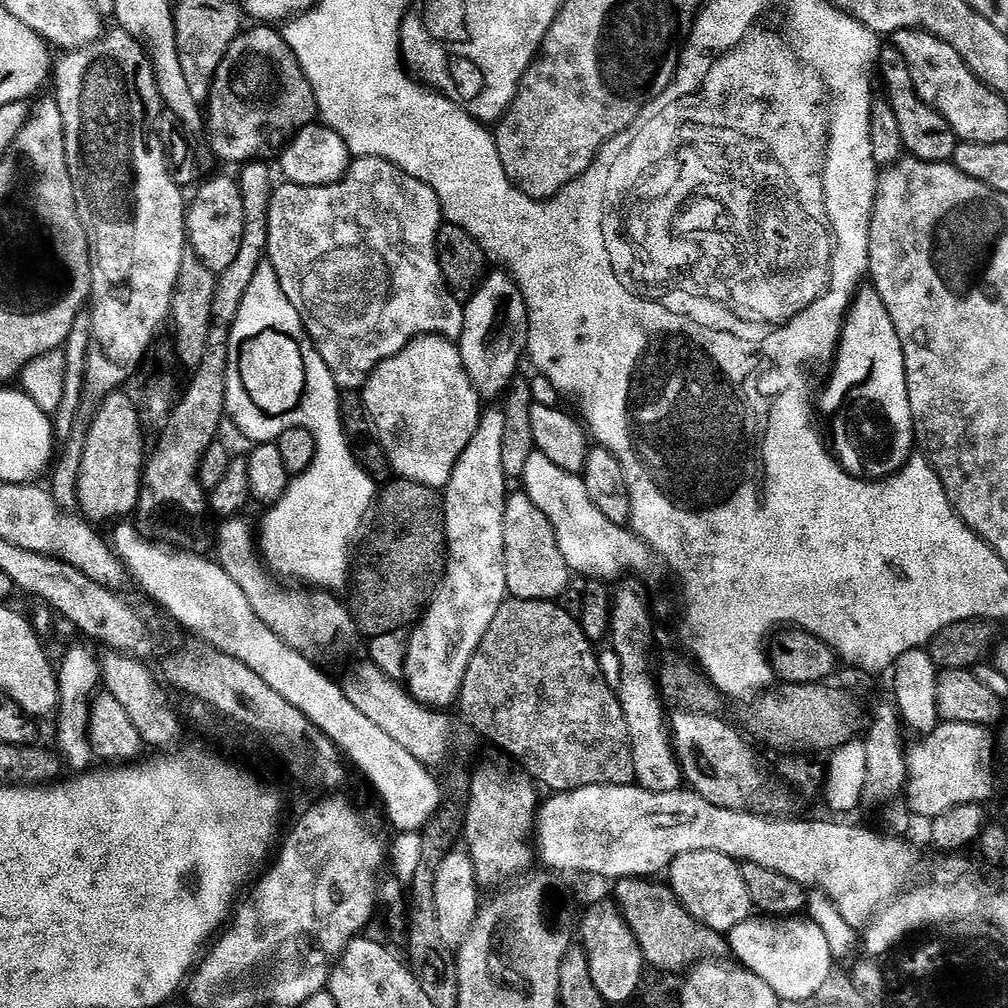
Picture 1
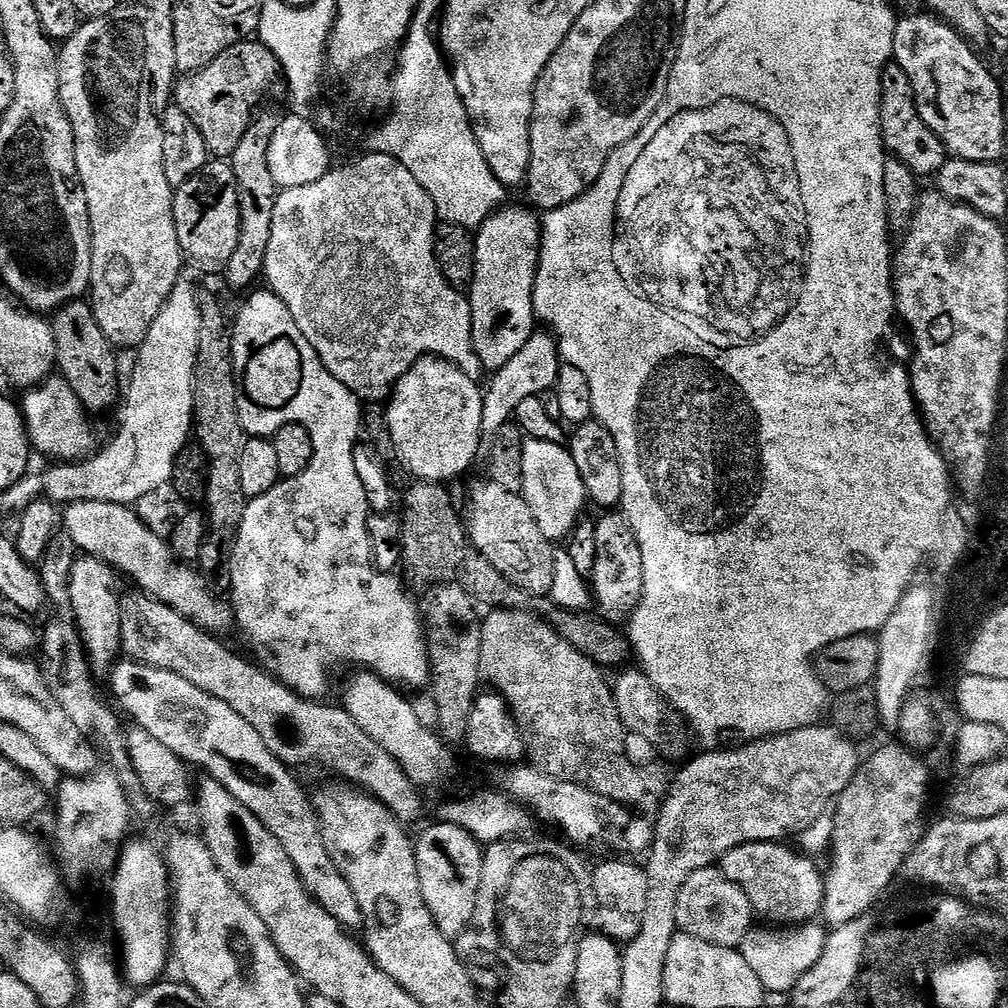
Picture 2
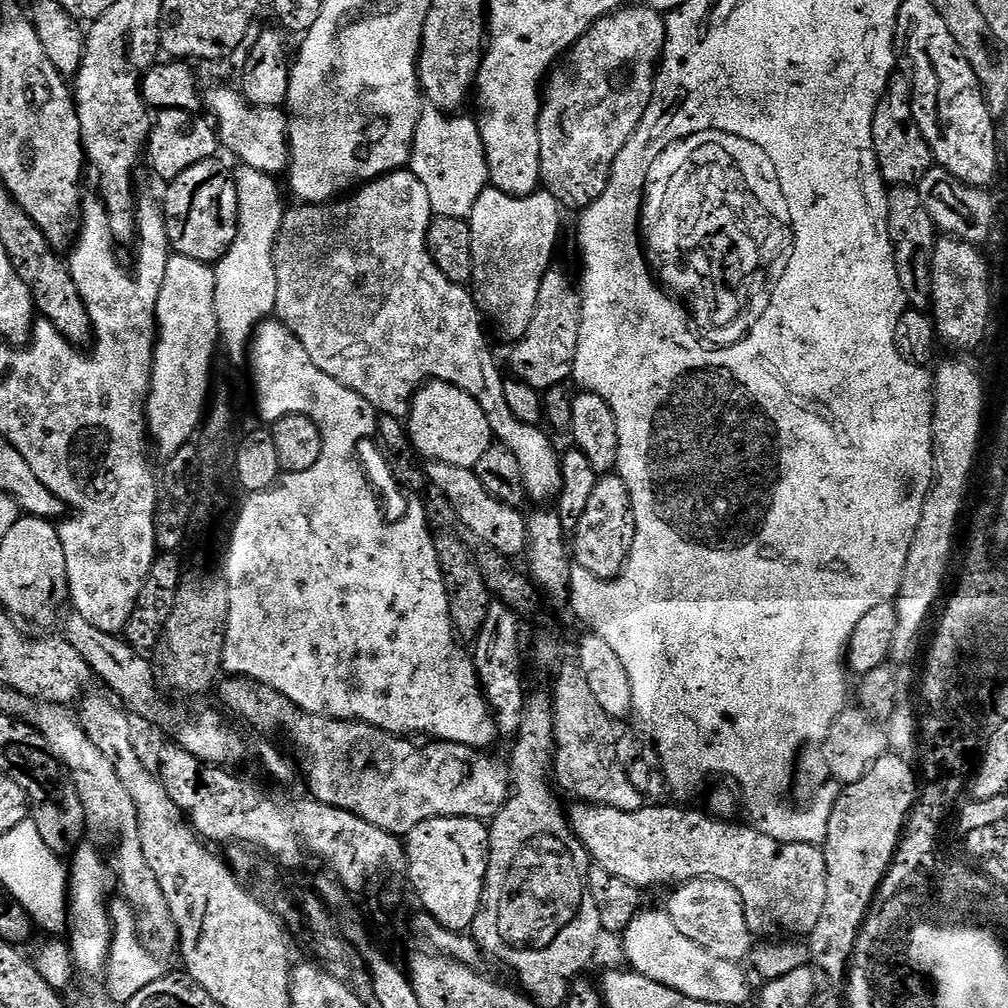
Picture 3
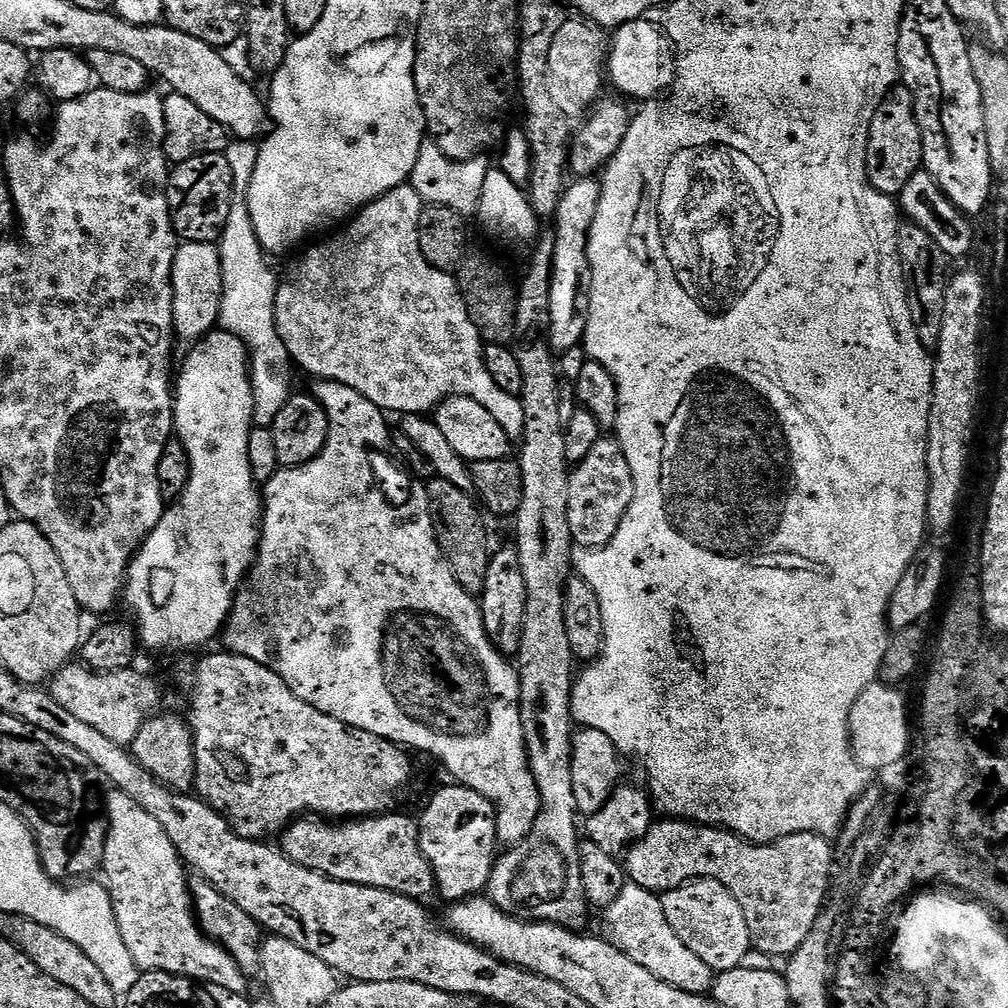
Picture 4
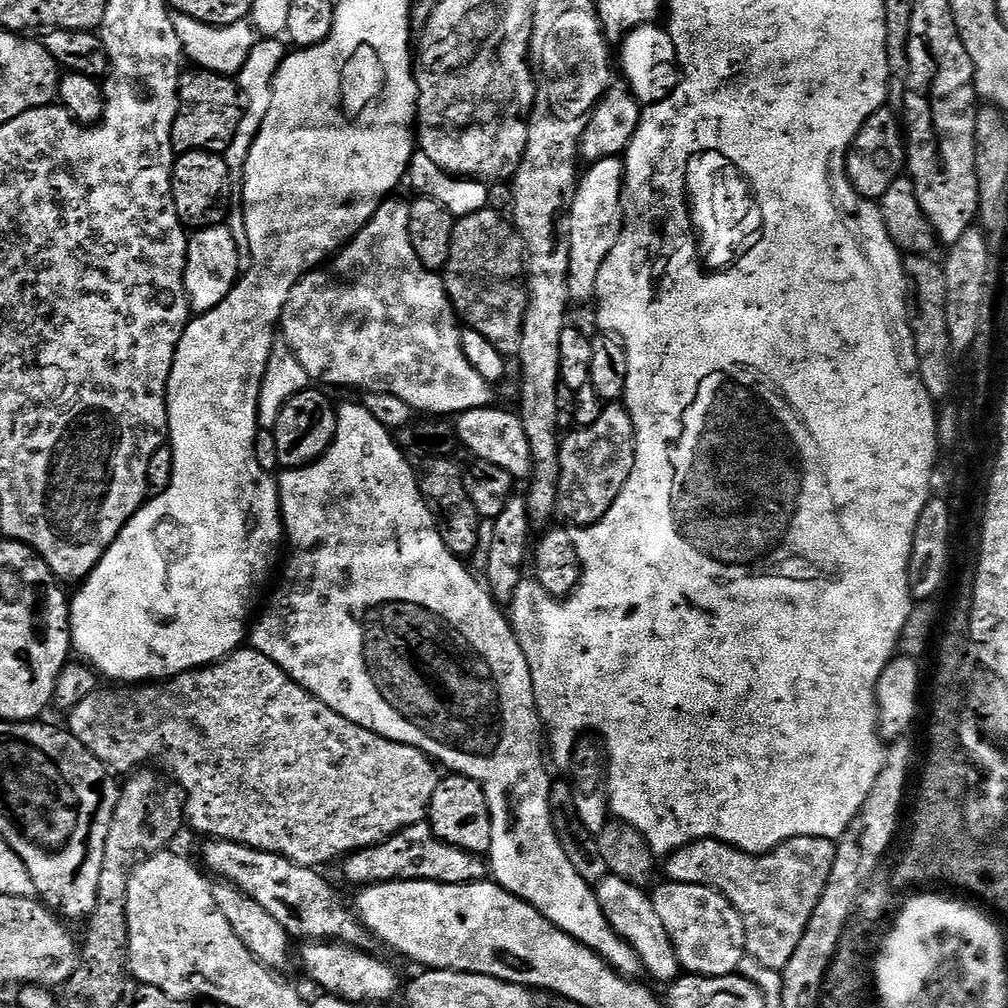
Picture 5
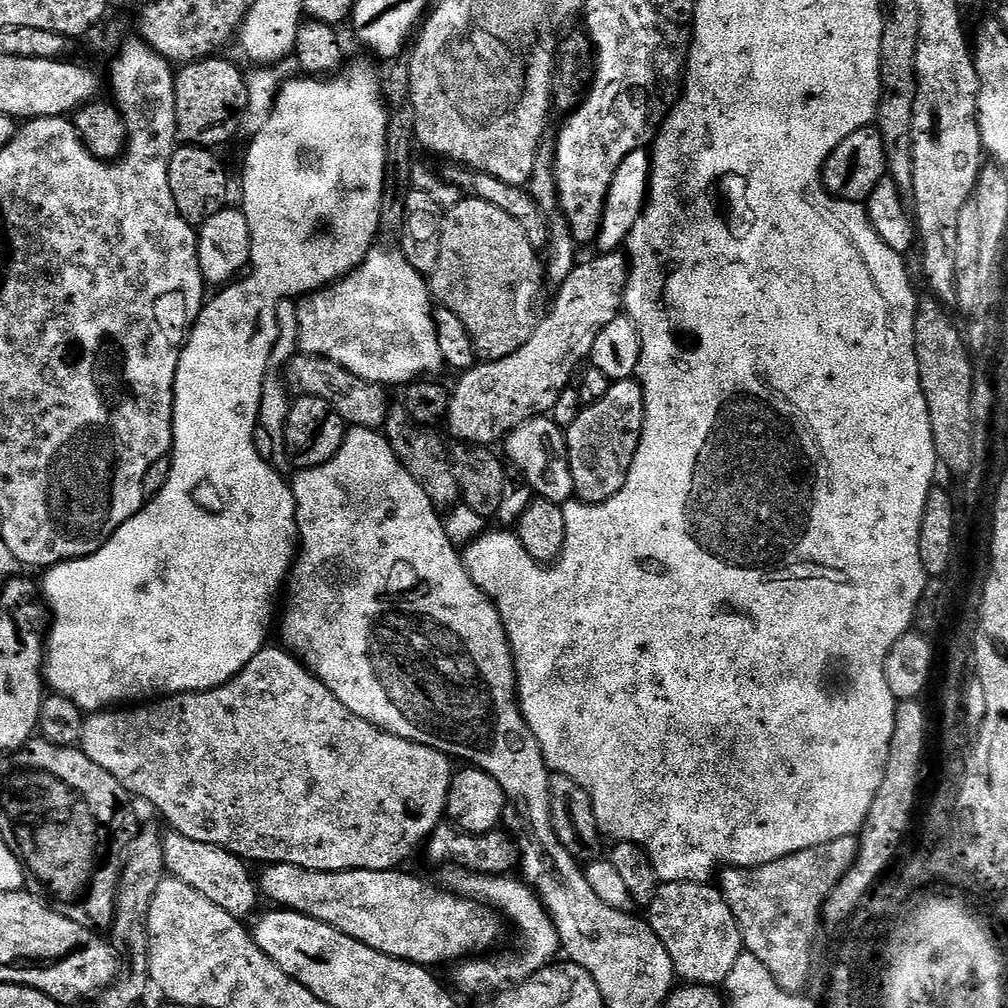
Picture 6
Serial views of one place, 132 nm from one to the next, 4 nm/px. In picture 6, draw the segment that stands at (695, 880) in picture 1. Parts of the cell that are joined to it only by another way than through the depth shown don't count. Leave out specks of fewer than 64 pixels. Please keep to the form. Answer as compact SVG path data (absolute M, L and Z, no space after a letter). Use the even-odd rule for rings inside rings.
M661 883L656 890L652 904L647 905L646 919L651 924L654 934L662 938L662 946L666 946L666 954L670 954L670 962L674 962L674 970L681 981L689 984L723 985L724 980L738 962L744 951L742 934L730 906L726 906L724 895L719 887L707 884L666 884Z

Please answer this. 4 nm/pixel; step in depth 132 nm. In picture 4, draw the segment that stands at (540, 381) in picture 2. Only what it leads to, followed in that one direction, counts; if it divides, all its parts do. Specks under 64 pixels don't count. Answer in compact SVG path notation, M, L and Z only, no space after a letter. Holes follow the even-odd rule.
M576 178L565 187L556 202L554 225L554 258L550 282L550 326L548 345L553 353L579 349L584 343L584 331L588 325L588 287L592 281L588 261L588 235L596 217L600 201L600 180Z

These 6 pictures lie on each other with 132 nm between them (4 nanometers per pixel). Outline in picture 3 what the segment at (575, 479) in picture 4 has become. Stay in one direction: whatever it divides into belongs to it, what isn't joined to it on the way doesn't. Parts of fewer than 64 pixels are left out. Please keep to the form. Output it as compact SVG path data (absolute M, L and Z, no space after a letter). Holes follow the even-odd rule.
M619 474L599 477L586 501L586 508L570 532L570 556L577 569L603 580L615 580L625 566L636 533L630 490Z

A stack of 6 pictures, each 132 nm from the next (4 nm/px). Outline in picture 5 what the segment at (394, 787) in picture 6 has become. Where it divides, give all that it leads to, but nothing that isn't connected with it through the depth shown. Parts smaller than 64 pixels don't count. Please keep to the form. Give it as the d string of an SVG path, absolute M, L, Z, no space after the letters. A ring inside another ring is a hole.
M241 646L235 652L230 653L225 660L219 660L217 664L209 664L206 668L196 668L193 672L184 672L181 676L173 676L170 680L160 683L144 682L139 686L104 686L90 698L82 698L74 710L67 713L66 727L69 732L104 763L105 769L123 774L131 774L143 769L151 760L161 760L163 767L170 773L171 779L180 785L180 791L184 798L184 811L187 823L192 824L196 832L201 832L201 837L214 840L229 840L235 844L241 844L254 850L273 852L286 857L290 862L301 864L307 868L323 869L323 864L332 864L343 861L351 852L358 852L363 848L378 846L386 842L394 834L398 834L404 828L415 824L425 823L432 811L432 799L434 790L440 785L441 777L436 776L437 765L431 756L414 746L406 746L402 742L394 742L390 738L382 738L330 710L326 702L314 698L298 682L294 682L284 673L266 654L258 654L250 646Z

